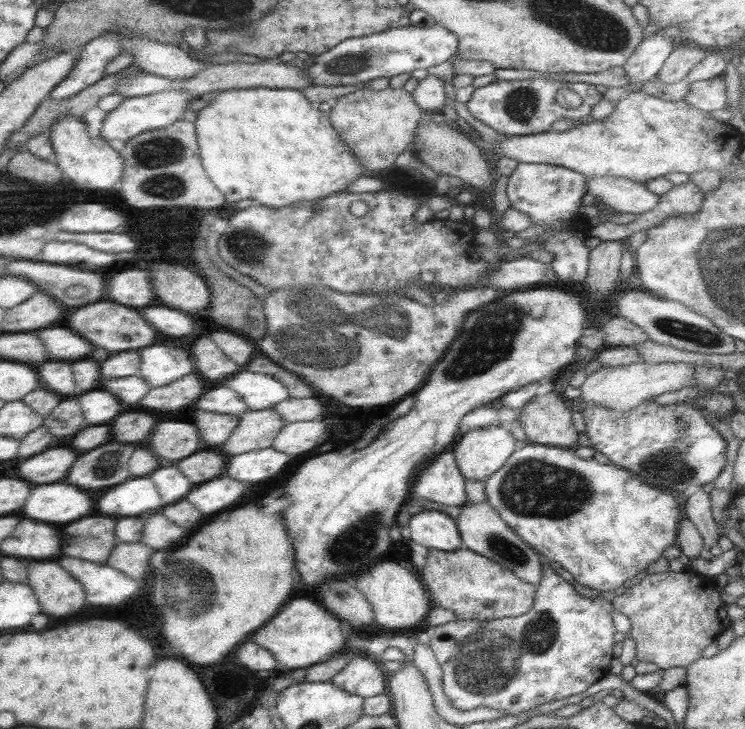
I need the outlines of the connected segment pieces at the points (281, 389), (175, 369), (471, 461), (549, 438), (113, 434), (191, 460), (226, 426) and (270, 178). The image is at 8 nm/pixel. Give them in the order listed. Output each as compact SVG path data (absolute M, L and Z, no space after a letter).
M244 368L227 378L229 386L245 403L247 410L271 409L288 398L285 386L267 374L246 371Z
M159 344L141 348L138 352L140 363L137 372L150 388L166 386L194 370L190 352L179 348L169 350Z
M507 425L481 427L461 434L451 444L454 460L465 480L483 480L496 472L518 447Z
M551 391L531 398L516 420L529 443L548 447L577 447L577 430L571 424L572 410Z
M127 412L117 416L111 426L109 426L110 440L123 442L123 444L133 444L145 440L155 426L155 418L147 414L137 414L137 412Z
M195 452L177 464L179 471L191 484L223 476L225 466L225 455L221 456L215 452Z
M197 410L193 416L193 425L197 429L199 442L215 446L223 444L229 438L233 428L237 426L237 416Z
M251 88L239 91L222 91L219 96L215 96L209 104L205 104L196 114L194 121L195 140L197 141L197 148L202 169L205 171L207 178L213 183L213 186L223 194L225 202L237 202L238 200L255 200L261 206L267 208L283 208L295 202L313 202L313 200L321 200L325 196L335 194L335 192L343 192L345 186L349 186L353 180L357 180L359 176L368 175L363 172L361 163L353 157L351 149L341 141L337 132L333 130L329 123L328 116L316 109L305 96L301 90L287 90L287 89L270 89L270 88Z

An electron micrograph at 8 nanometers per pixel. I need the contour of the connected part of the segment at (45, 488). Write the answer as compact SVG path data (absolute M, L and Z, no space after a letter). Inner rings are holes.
M41 484L31 488L21 512L35 522L69 524L85 516L85 492L71 484Z

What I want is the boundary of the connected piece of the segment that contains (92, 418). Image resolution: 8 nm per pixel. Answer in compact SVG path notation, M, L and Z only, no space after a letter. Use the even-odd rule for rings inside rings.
M97 388L95 392L92 390L79 394L77 400L83 415L83 424L87 426L109 422L123 410L121 402L115 396L101 390L97 392Z

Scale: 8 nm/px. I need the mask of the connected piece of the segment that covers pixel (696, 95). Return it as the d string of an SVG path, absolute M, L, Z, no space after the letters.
M715 76L707 80L689 82L688 85L682 100L689 108L693 106L695 110L711 113L726 107L723 77Z

